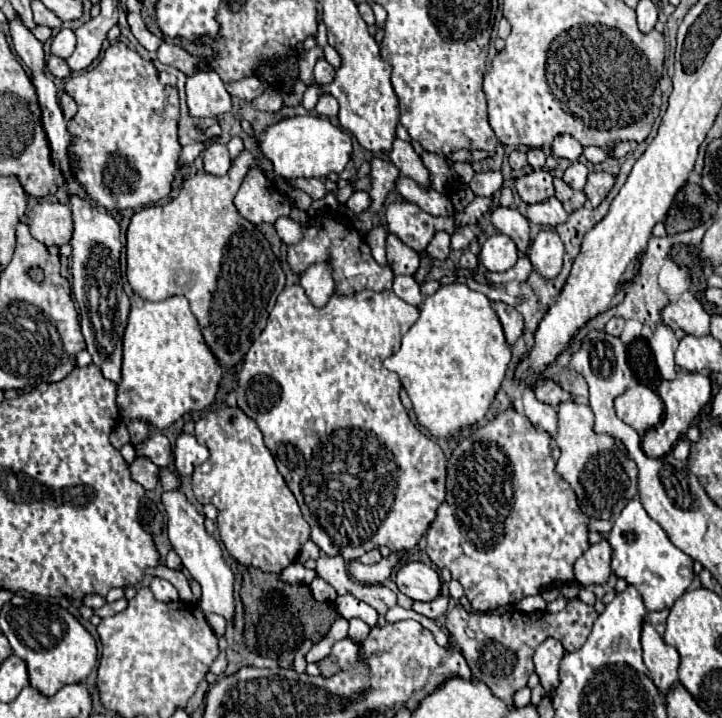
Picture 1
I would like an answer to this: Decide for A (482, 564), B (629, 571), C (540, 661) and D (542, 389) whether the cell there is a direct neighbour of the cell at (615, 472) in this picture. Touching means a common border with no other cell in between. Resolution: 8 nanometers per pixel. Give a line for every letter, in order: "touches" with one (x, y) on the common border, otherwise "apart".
A: touches (572, 491)
B: touches (624, 507)
C: apart
D: touches (563, 401)

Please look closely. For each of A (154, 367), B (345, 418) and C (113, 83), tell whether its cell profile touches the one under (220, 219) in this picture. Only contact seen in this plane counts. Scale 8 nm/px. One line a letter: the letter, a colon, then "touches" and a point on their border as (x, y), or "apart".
A: touches (196, 321)
B: touches (264, 327)
C: touches (154, 203)

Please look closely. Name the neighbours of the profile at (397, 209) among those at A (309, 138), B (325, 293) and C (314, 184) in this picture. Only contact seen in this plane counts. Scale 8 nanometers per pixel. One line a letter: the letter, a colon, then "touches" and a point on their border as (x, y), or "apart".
A: apart
B: apart
C: apart

